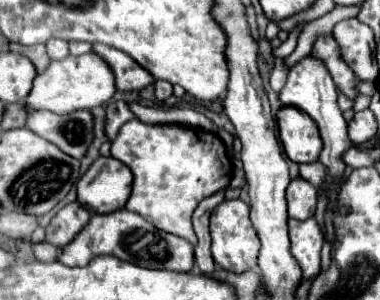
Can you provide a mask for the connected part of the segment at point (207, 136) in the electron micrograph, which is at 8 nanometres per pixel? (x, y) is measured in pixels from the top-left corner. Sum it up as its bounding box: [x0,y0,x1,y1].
[111,120,233,246]

